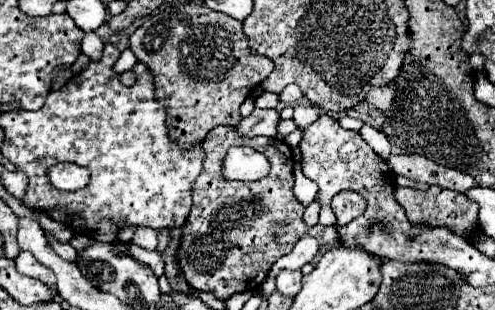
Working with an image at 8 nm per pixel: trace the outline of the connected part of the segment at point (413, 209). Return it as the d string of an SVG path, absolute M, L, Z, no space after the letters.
M433 185L427 191L397 187L395 189L395 199L405 207L407 219L411 221L413 227L447 227L461 237L467 237L469 233L475 235L477 229L479 229L479 223L477 223L479 207L477 207L477 203L473 199L461 195L461 193L443 189L439 185Z

